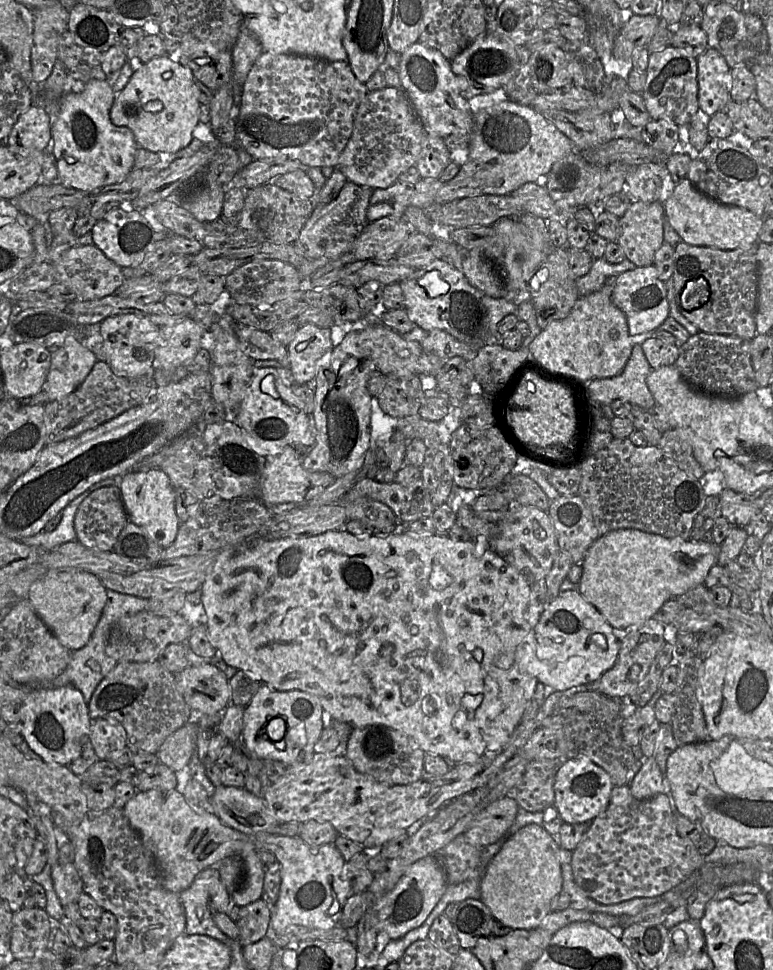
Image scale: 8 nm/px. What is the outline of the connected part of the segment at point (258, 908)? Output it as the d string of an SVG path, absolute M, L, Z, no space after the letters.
M262 899L241 907L236 922L240 932L239 943L253 944L266 937L270 921L271 911Z

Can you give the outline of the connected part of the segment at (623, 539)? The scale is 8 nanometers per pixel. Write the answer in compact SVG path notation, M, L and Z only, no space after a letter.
M618 529L600 536L588 549L581 565L583 573L578 590L613 628L634 631L653 618L660 607L689 589L704 584L710 569L717 564L720 545L692 543L682 538L666 538L637 529Z

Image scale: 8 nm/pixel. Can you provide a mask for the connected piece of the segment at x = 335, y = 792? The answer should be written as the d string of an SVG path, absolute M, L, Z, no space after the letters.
M508 741L494 752L487 752L475 761L458 763L441 776L425 776L407 785L388 785L358 772L350 761L338 752L315 752L309 763L293 763L286 767L284 775L263 792L262 798L279 822L304 823L310 820L329 822L339 835L345 836L364 848L382 846L391 839L412 834L426 819L436 813L447 802L483 786L513 755L508 755Z

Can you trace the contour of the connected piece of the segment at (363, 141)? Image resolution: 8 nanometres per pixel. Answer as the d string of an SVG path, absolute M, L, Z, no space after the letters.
M388 86L368 92L358 106L353 133L339 158L337 168L350 182L370 188L387 188L403 172L415 166L424 135L423 125L402 88Z

